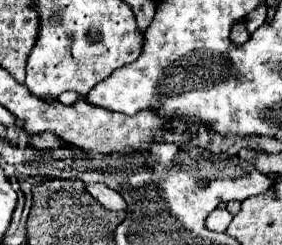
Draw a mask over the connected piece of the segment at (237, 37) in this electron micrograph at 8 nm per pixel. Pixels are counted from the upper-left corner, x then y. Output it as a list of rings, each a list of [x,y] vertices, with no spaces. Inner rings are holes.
[[[235,21],[233,27],[231,27],[231,41],[233,41],[235,45],[241,45],[241,43],[245,43],[247,39],[249,39],[249,31],[245,29],[245,23],[243,23],[243,21]]]

